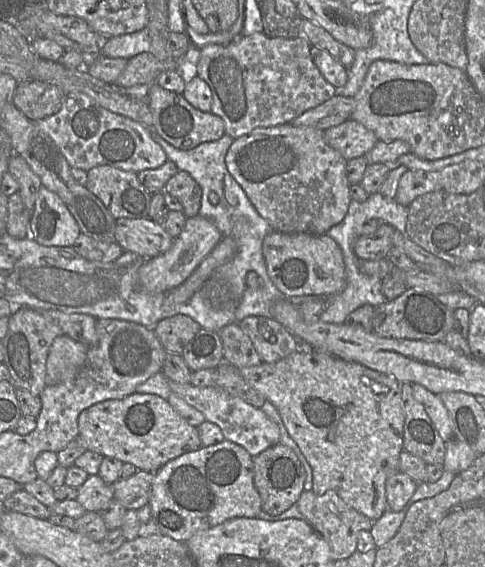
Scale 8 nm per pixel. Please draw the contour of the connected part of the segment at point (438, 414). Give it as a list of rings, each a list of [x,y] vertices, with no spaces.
[[[415,383],[412,384],[412,387],[415,399],[424,406],[441,438],[445,442],[455,438],[452,420],[439,395],[429,391],[421,384]]]

